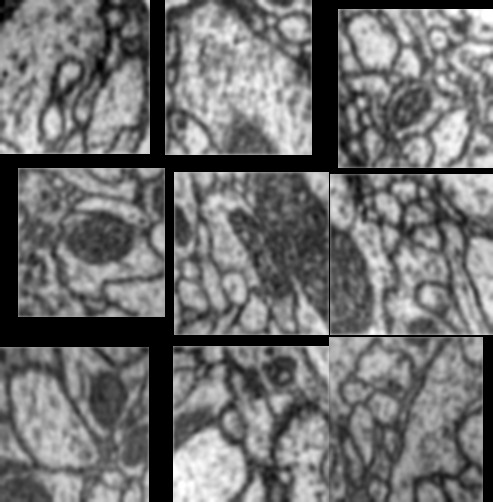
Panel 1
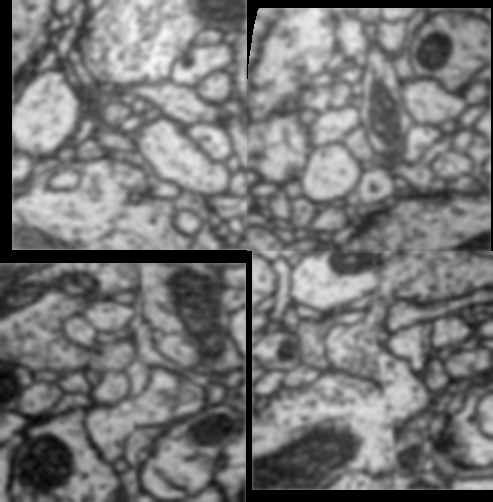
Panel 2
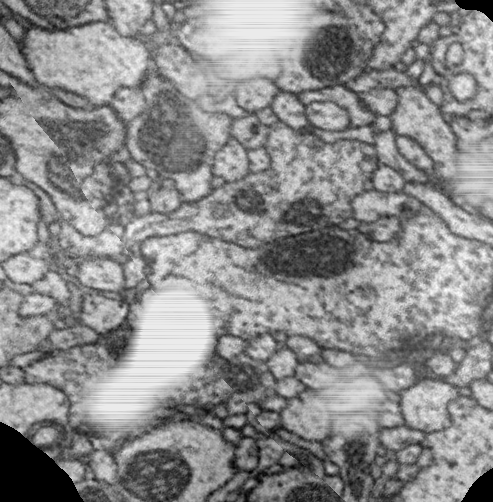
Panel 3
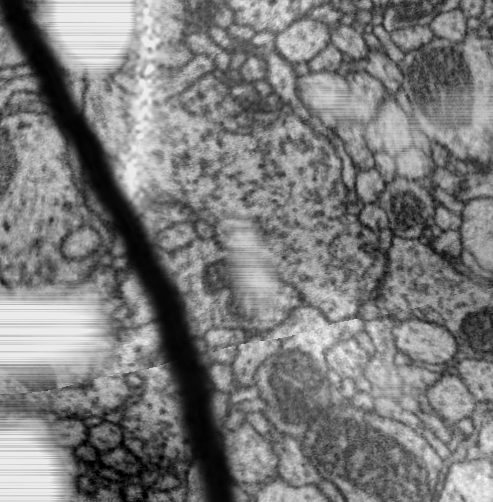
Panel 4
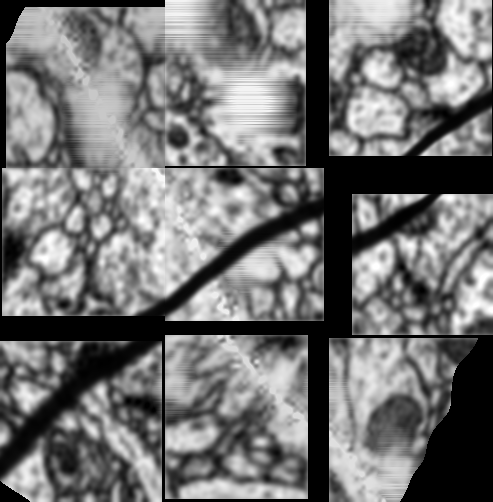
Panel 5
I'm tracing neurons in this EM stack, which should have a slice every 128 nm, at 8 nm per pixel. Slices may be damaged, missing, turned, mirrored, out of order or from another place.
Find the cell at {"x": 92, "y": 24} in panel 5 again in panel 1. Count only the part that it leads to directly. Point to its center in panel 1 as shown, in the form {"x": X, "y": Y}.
{"x": 451, "y": 387}

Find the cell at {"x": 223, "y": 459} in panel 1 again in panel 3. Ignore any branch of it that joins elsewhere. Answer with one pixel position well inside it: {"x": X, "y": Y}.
{"x": 92, "y": 60}

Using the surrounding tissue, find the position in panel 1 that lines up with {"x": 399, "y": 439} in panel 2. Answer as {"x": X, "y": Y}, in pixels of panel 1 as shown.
{"x": 307, "y": 361}

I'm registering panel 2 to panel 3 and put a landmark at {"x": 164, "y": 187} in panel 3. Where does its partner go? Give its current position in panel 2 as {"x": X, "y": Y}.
{"x": 409, "y": 454}

